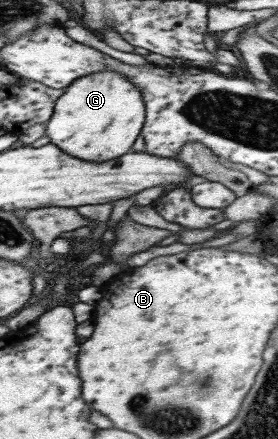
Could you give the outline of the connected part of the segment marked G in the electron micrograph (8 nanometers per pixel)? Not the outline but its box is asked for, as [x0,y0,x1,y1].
[45,70,145,162]

